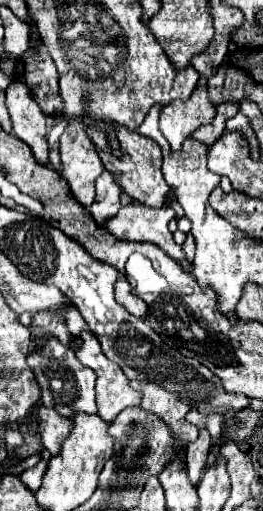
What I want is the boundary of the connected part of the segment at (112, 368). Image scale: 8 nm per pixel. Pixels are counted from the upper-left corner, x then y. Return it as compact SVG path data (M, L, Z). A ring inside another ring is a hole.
M92 331L80 333L80 349L76 349L76 357L82 365L90 367L96 373L96 405L98 415L112 423L116 415L128 407L128 405L140 405L140 391L134 391L128 383L130 379L124 375L124 371L112 363L98 339Z

